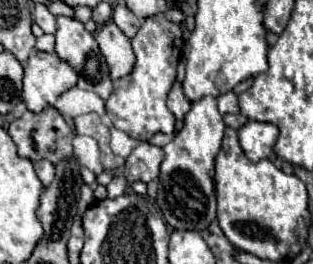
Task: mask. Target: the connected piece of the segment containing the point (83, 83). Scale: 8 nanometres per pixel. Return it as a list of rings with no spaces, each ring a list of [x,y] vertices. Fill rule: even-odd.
[[[58,17],[58,29],[56,29],[56,55],[66,61],[70,67],[74,67],[78,71],[78,89],[84,91],[94,91],[98,93],[102,99],[106,99],[112,93],[112,79],[110,79],[110,71],[106,65],[106,59],[102,59],[100,55],[100,47],[94,39],[92,33],[88,33],[84,29],[84,25],[72,17]]]

